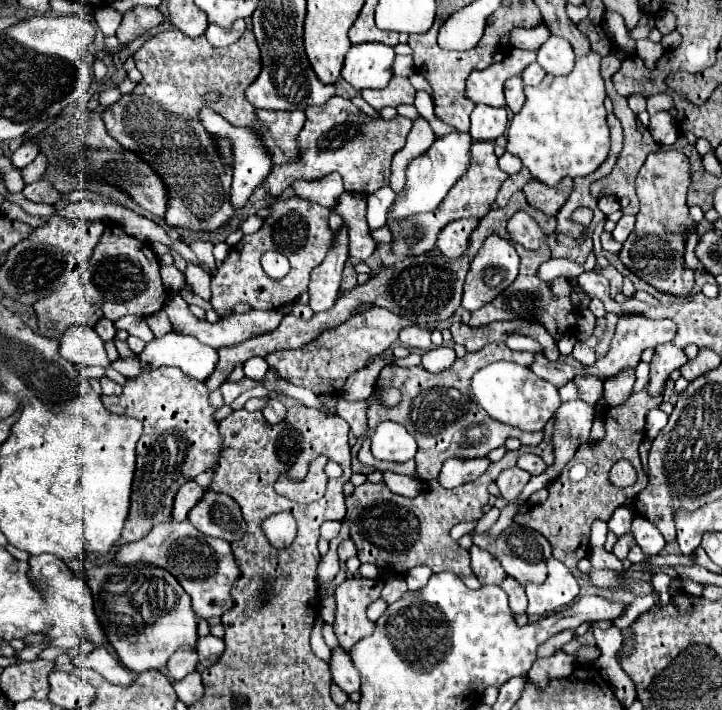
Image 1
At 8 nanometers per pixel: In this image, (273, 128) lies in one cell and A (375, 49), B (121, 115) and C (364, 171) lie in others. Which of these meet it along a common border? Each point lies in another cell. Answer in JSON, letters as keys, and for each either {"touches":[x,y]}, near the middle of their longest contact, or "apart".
{"A":"apart","B":{"touches":[258,120]},"C":{"touches":[296,143]}}

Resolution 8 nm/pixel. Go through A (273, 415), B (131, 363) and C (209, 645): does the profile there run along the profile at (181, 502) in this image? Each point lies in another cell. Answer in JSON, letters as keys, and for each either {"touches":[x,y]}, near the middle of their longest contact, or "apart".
{"A":"apart","B":"apart","C":"apart"}

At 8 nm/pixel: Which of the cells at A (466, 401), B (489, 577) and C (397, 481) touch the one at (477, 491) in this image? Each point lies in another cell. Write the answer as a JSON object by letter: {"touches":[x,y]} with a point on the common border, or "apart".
{"A":{"touches":[534,445]},"B":{"touches":[473,571]},"C":{"touches":[401,494]}}

